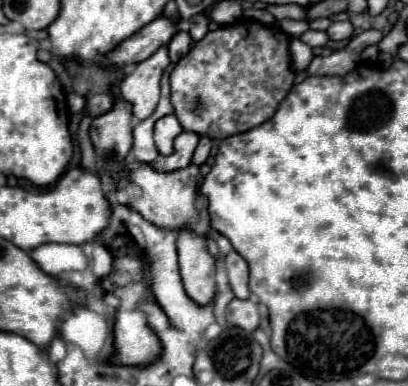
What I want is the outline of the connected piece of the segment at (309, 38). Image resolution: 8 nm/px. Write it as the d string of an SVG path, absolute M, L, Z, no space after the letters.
M307 30L301 36L301 42L305 42L307 46L325 46L327 44L327 34L325 32L317 32L317 30Z

